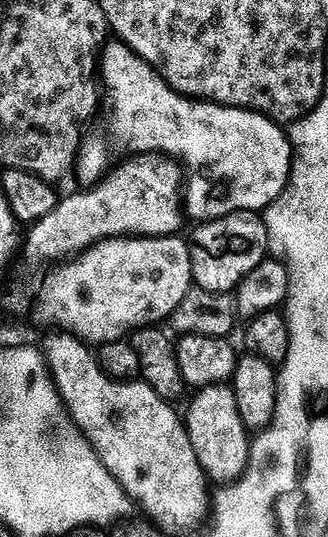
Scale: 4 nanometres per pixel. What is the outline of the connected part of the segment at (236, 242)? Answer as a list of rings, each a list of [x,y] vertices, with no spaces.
[[[258,214],[226,216],[223,220],[203,223],[194,237],[189,237],[194,283],[203,292],[230,294],[237,290],[268,259],[270,235],[266,221]]]

